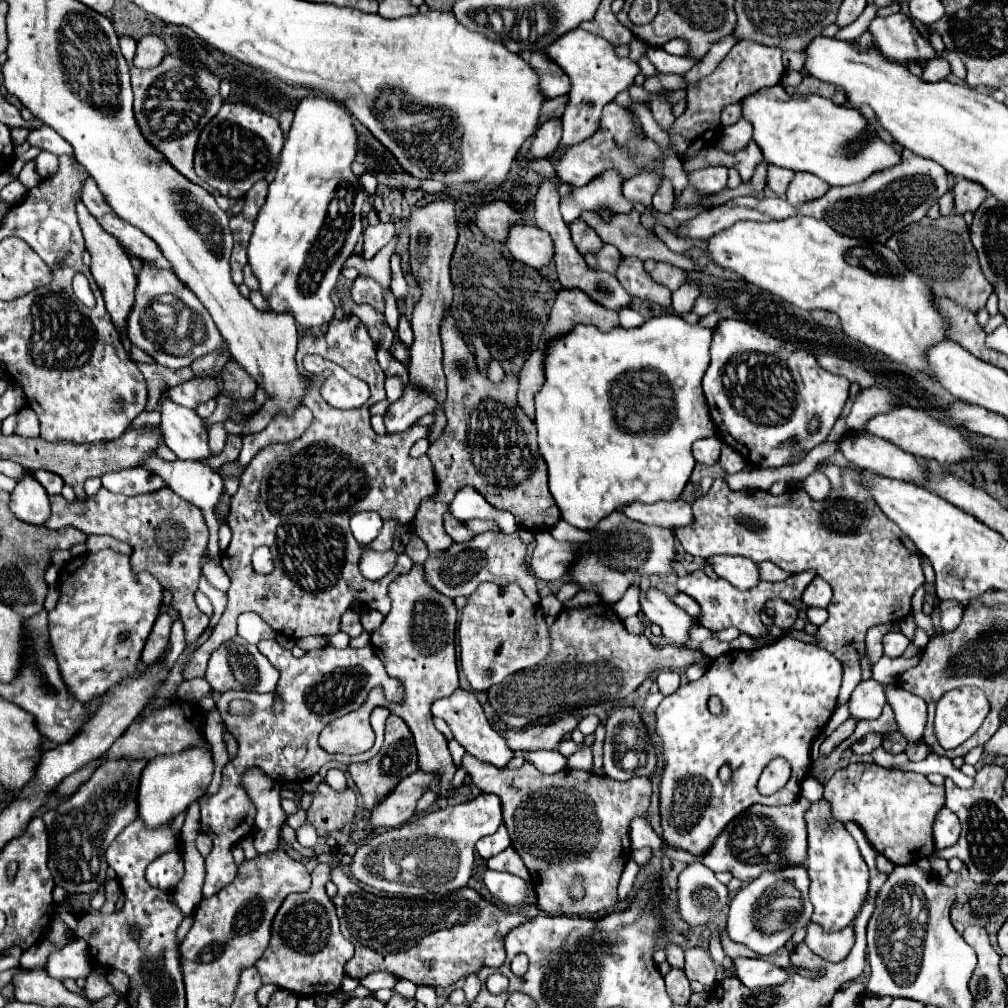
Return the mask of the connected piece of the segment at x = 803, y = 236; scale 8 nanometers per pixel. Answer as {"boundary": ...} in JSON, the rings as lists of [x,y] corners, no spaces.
{"boundary":[[[792,215],[782,221],[766,223],[738,221],[726,231],[710,237],[706,255],[720,267],[736,271],[748,283],[754,283],[760,289],[774,293],[800,309],[822,309],[836,313],[840,317],[842,331],[850,339],[866,345],[872,351],[886,355],[892,361],[910,365],[910,369],[934,379],[932,371],[928,369],[926,353],[934,343],[948,339],[950,323],[940,315],[934,303],[932,289],[916,273],[906,269],[904,263],[896,257],[896,253],[892,253],[892,249],[888,249],[886,245],[876,241],[856,241],[852,237],[836,233],[830,225],[826,225],[820,219]]]}

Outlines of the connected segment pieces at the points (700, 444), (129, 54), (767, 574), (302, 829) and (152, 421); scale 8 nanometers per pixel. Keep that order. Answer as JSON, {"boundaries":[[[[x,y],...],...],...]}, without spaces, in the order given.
{"boundaries":[[[[716,437],[700,439],[700,441],[696,441],[692,445],[692,453],[694,453],[694,457],[696,457],[698,463],[716,465],[718,459],[720,459],[720,447],[722,447],[722,443]]],[[[120,37],[120,51],[122,51],[124,59],[126,59],[128,63],[132,63],[134,51],[136,51],[136,41],[130,39],[130,37]]],[[[770,561],[760,563],[760,573],[762,573],[764,581],[786,581],[790,577],[790,573],[786,573],[784,569],[780,569],[778,565],[774,565]]],[[[304,821],[304,825],[300,825],[296,829],[296,839],[298,839],[298,843],[302,847],[314,847],[316,845],[316,839],[318,839],[318,833],[316,833],[316,829],[314,829],[312,823]]],[[[160,405],[154,411],[142,411],[130,427],[142,427],[142,425],[158,425],[160,423]]]]}

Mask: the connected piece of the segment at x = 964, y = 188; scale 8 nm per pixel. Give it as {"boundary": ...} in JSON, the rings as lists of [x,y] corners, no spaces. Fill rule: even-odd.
{"boundary":[[[958,179],[958,183],[952,187],[952,193],[954,193],[954,209],[958,215],[964,215],[966,211],[976,211],[978,205],[988,195],[984,187],[968,179]]]}

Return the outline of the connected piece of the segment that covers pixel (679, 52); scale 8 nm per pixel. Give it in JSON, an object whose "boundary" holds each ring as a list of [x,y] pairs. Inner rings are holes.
{"boundary":[[[673,39],[662,46],[667,53],[675,56],[684,57],[689,53],[689,46],[683,39]]]}

